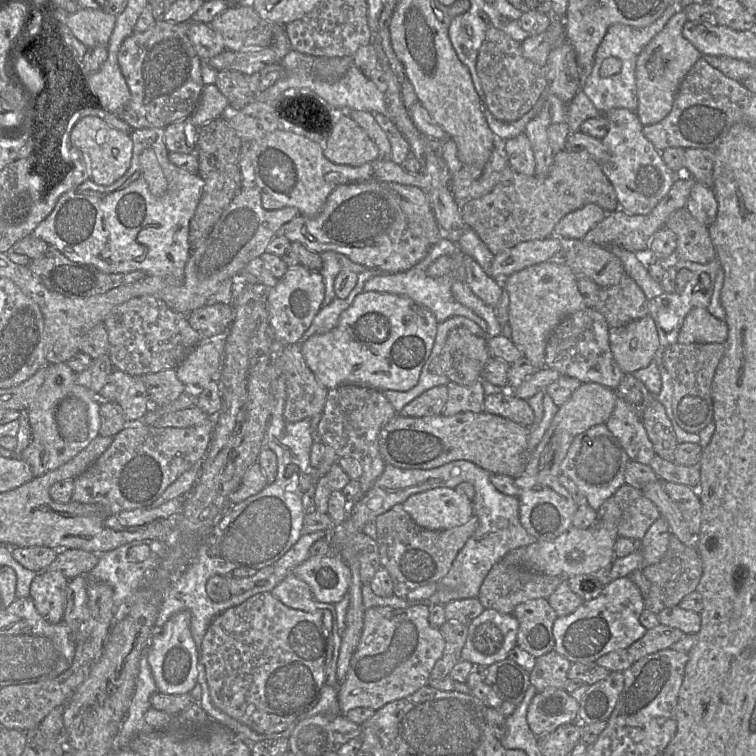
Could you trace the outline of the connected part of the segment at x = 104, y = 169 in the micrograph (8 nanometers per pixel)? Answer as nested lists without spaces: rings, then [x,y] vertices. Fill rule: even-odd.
[[[97,116],[80,119],[71,131],[70,140],[86,158],[90,179],[99,185],[113,184],[124,176],[130,167],[133,154],[131,134],[112,128]]]

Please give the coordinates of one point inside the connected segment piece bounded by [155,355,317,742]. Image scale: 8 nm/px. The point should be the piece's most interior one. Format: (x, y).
(253, 534)

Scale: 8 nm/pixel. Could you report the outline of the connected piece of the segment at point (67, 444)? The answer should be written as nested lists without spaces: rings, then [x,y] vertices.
[[[66,363],[47,364],[44,383],[26,411],[32,439],[39,441],[48,454],[47,470],[54,470],[85,449],[99,435],[102,400],[76,383],[74,373]]]

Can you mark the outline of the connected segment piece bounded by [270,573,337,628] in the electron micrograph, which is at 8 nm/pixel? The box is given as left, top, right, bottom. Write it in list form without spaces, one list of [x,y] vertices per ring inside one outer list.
[[[292,573],[287,575],[270,593],[282,604],[292,609],[308,613],[316,612],[318,610],[329,610],[332,617],[332,628],[334,619],[335,625],[337,625],[334,604],[317,601],[313,597],[309,586]]]

